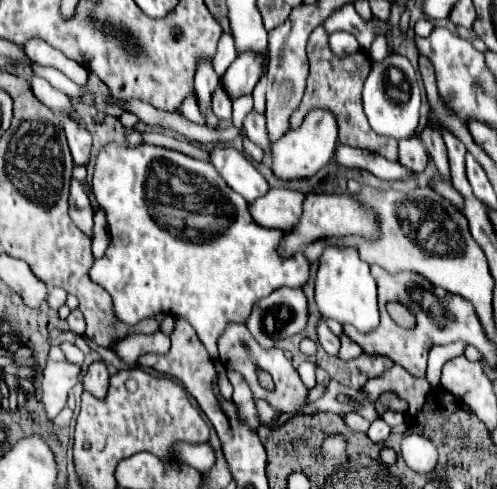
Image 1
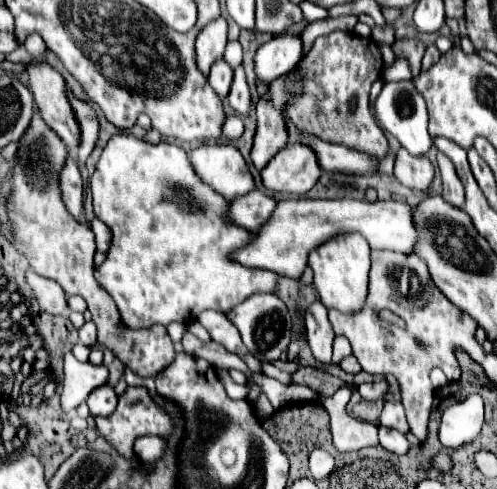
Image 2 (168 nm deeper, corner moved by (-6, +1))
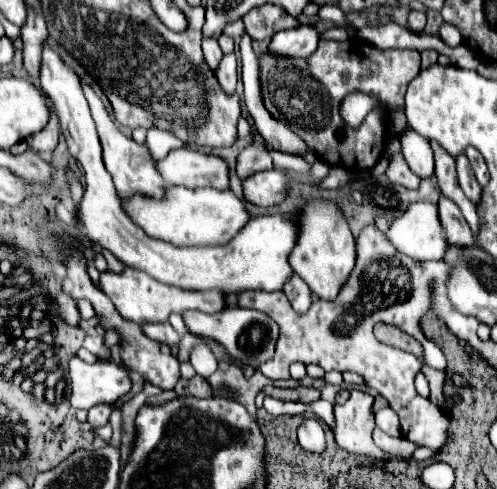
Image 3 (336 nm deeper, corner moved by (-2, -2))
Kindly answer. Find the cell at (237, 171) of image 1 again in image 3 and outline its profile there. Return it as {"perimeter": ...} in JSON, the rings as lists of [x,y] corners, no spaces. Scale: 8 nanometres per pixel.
{"perimeter":[[[178,148],[158,162],[158,170],[172,186],[230,190],[228,162],[214,154],[204,154],[192,148]]]}

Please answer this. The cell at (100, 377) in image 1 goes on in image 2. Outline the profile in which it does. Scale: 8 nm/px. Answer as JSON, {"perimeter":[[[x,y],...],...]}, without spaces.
{"perimeter":[[[102,385],[102,387],[94,389],[94,393],[90,393],[86,403],[90,407],[92,417],[106,417],[106,415],[114,413],[118,397],[110,385]]]}

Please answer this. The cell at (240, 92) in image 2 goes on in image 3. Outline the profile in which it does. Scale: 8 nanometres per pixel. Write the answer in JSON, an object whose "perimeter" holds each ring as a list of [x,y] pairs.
{"perimeter":[[[226,54],[218,66],[216,78],[222,86],[222,90],[226,94],[234,94],[236,90],[236,82],[238,82],[238,74],[236,74],[236,56],[234,54]]]}

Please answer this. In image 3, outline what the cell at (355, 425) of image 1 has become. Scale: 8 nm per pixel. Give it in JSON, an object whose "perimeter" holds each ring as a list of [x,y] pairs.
{"perimeter":[[[352,390],[346,404],[334,406],[334,440],[350,454],[364,454],[376,460],[386,460],[388,455],[372,440],[372,430],[376,428],[374,414],[370,412],[372,402],[374,398],[370,394]]]}

